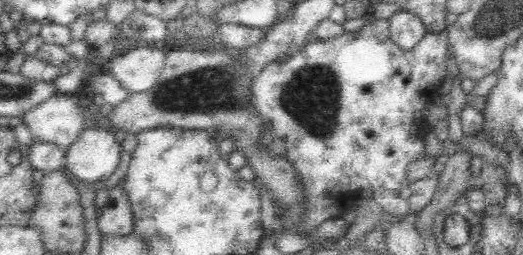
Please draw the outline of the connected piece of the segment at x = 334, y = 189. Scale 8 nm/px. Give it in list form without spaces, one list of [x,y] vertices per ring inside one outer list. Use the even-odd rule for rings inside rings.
[[[374,22],[370,26],[364,26],[357,31],[343,31],[342,34],[331,36],[330,38],[317,38],[312,42],[306,42],[300,47],[296,54],[284,60],[278,60],[268,64],[264,70],[255,74],[251,80],[249,88],[249,102],[251,109],[255,112],[259,124],[261,124],[261,136],[267,135],[279,138],[285,144],[284,158],[291,164],[295,172],[298,184],[300,184],[300,208],[298,208],[298,218],[292,222],[292,229],[302,238],[310,238],[312,234],[318,232],[318,228],[329,219],[335,219],[342,214],[342,208],[339,204],[343,198],[350,192],[359,190],[376,191],[379,188],[394,190],[396,192],[409,186],[406,176],[408,165],[413,161],[419,160],[426,155],[425,145],[420,132],[426,126],[427,120],[424,118],[423,110],[426,103],[437,98],[438,90],[443,83],[446,70],[447,36],[445,30],[440,32],[426,32],[426,34],[410,49],[400,48],[388,34],[388,22]]]

